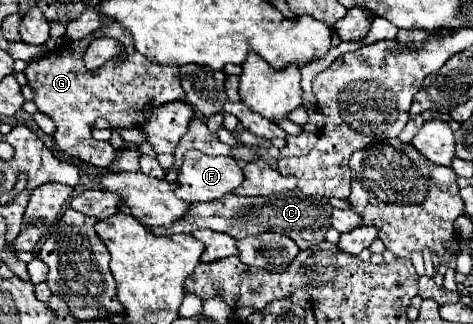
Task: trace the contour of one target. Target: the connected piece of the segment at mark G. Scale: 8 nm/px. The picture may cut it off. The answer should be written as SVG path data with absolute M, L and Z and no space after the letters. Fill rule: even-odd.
M114 20L102 22L98 30L84 36L78 42L64 42L52 52L46 52L42 60L34 60L24 70L28 86L34 90L34 104L38 106L38 112L46 114L56 124L54 140L60 146L60 150L72 158L84 160L98 168L108 168L112 160L116 158L116 152L110 142L98 142L90 136L90 126L96 118L106 118L112 124L112 130L124 126L124 128L136 128L136 122L142 120L144 108L154 108L166 102L182 100L184 90L180 86L180 68L178 66L162 66L150 62L146 56L140 56L140 52L134 50L132 36L122 24L116 24ZM100 36L116 38L128 54L126 62L108 62L100 70L86 70L82 56L86 46Z

